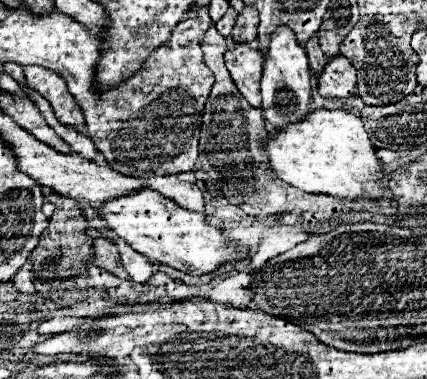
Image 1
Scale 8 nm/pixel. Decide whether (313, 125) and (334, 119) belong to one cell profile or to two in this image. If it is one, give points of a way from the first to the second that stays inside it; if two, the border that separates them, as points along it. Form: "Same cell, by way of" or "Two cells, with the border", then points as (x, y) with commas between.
Same cell, by way of (320, 116)

